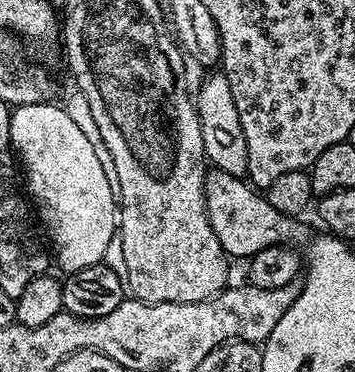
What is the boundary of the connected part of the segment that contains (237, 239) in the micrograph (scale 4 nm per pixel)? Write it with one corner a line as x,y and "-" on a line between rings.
217,171
206,174
206,214
212,223
212,231
216,231
216,239
220,239
220,247
224,247
228,255
233,254
234,249
257,251
269,245
298,243
294,241
300,240
306,233
297,216
276,211
267,198
243,178

